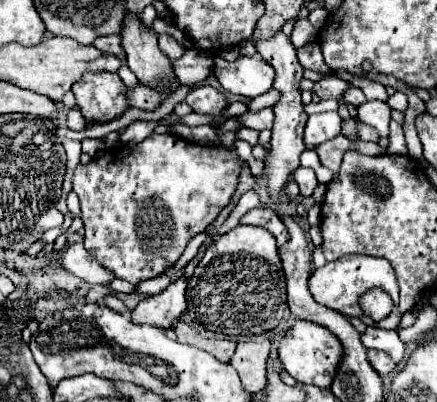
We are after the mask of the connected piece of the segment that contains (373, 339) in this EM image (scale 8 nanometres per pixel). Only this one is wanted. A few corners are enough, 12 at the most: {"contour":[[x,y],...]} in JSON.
{"contour":[[369,326],[361,334],[365,348],[403,360],[405,344],[397,330]]}

